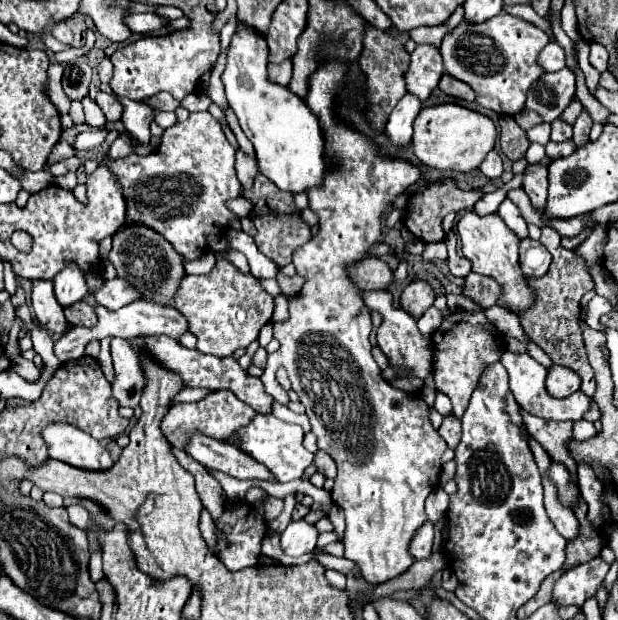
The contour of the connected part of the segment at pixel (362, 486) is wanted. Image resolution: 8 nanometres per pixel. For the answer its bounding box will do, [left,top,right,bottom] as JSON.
[262,61,446,585]

